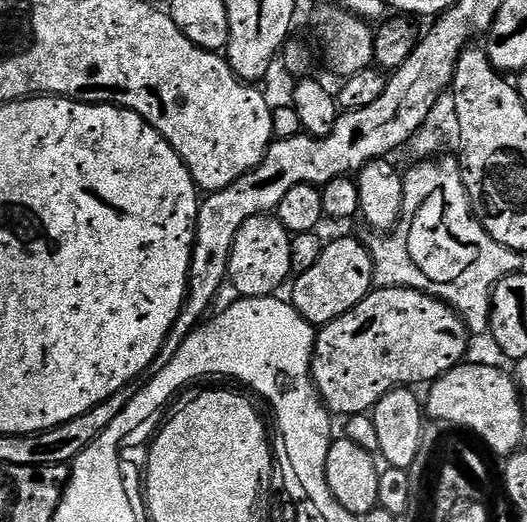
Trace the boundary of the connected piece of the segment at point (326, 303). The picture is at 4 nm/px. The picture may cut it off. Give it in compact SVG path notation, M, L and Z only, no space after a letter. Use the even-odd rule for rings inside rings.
M334 239L331 243L329 240L323 246L316 265L301 272L297 278L293 280L294 308L309 323L325 325L348 313L348 309L360 305L360 301L364 301L364 297L370 294L376 283L376 259L372 251L358 239Z

